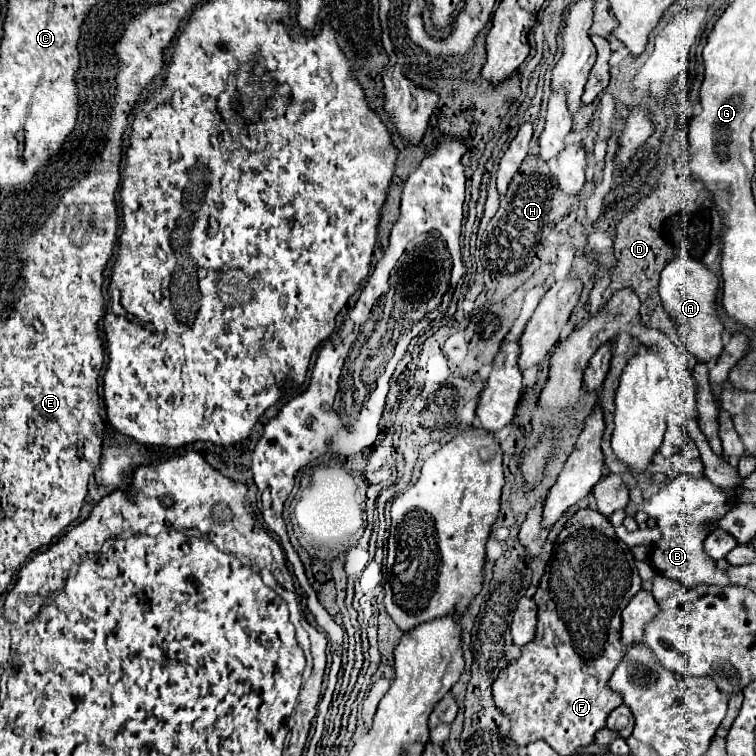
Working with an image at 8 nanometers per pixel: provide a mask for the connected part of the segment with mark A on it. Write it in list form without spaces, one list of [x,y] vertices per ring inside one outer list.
[[[686,236],[680,240],[680,246],[674,250],[674,260],[662,270],[660,274],[660,298],[666,314],[676,324],[678,334],[686,342],[688,352],[698,364],[708,364],[710,360],[718,358],[722,352],[722,324],[716,312],[716,292],[718,292],[718,278],[712,274],[701,261],[693,258]]]

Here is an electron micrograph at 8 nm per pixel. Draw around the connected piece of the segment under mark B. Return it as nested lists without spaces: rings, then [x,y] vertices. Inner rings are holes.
[[[680,474],[670,484],[666,484],[656,496],[646,500],[640,510],[646,512],[650,518],[656,520],[656,526],[662,530],[662,540],[654,546],[654,552],[650,556],[654,568],[666,576],[674,578],[686,586],[694,584],[718,584],[726,586],[730,584],[724,570],[718,570],[714,560],[704,552],[702,542],[708,536],[712,528],[708,528],[708,522],[720,520],[732,504],[728,504],[722,490],[714,484],[710,484],[708,478],[692,478],[690,474]]]

